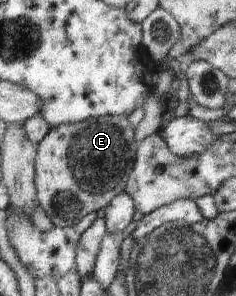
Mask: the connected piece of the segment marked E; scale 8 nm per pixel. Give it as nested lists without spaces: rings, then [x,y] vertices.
[[[119,115],[100,116],[51,129],[47,138],[38,146],[36,181],[42,208],[55,225],[75,226],[89,216],[89,213],[99,212],[111,206],[117,196],[127,191],[135,170],[140,144],[135,129],[129,116]]]

